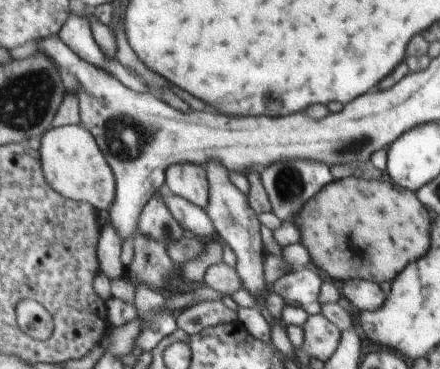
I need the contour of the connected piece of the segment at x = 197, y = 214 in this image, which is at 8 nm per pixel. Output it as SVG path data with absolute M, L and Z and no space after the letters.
M160 187L158 193L159 198L165 202L167 210L171 212L171 216L175 218L179 226L182 226L184 230L191 230L195 237L203 238L203 240L216 237L215 226L209 220L205 209L191 204L184 198L175 196L175 194L166 191L164 187Z

